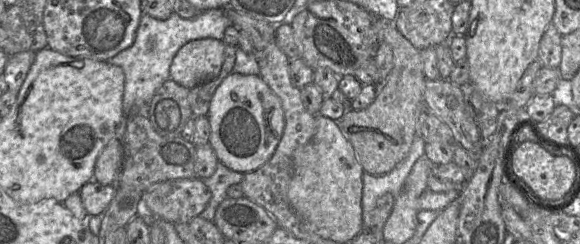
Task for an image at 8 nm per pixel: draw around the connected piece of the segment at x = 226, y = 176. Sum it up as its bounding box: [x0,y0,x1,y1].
[199,162,244,221]

